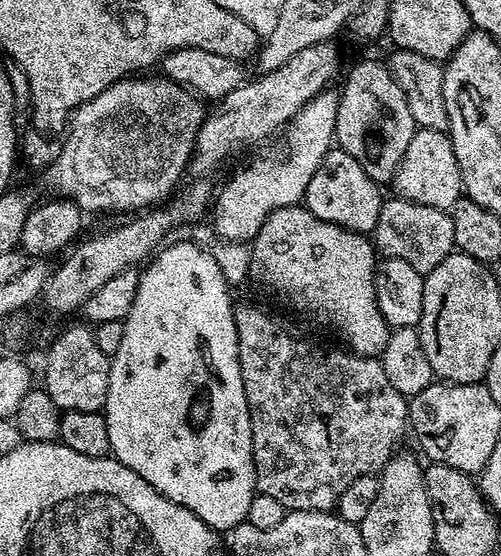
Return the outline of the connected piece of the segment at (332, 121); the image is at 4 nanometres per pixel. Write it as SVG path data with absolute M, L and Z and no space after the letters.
M329 86L323 92L319 92L314 98L310 98L310 102L306 102L306 106L302 106L302 110L294 119L287 125L286 131L283 133L284 145L281 148L276 148L273 152L268 152L265 156L260 156L257 160L252 160L244 169L236 176L232 176L225 182L214 196L214 207L210 212L210 223L216 229L222 239L224 240L238 240L241 242L250 242L258 234L258 230L262 230L262 226L266 222L266 218L272 215L273 212L278 211L279 208L288 208L291 204L300 204L306 194L306 186L310 186L310 178L314 178L314 170L318 170L318 166L322 162L322 158L326 158L326 154L331 152L334 147L336 139L336 123L338 122L338 106L340 105L340 94L335 87Z

